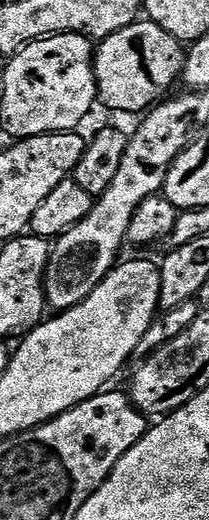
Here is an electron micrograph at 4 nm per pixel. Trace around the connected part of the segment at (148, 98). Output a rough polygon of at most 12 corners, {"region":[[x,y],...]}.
{"region":[[152,20],[95,48],[101,104],[146,113],[182,77],[185,48]]}

